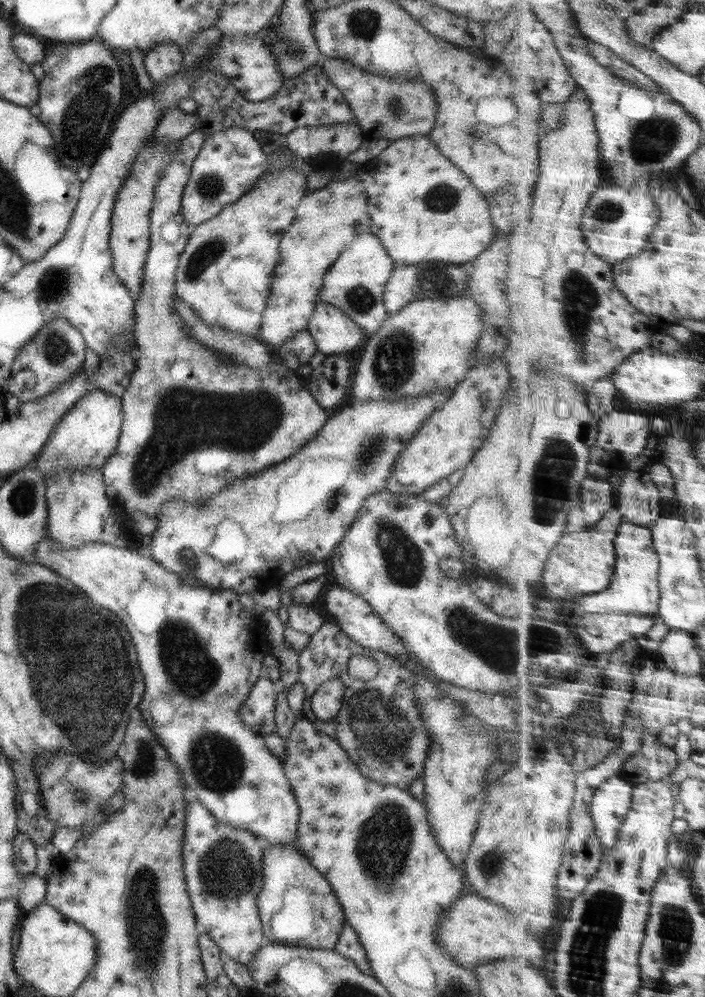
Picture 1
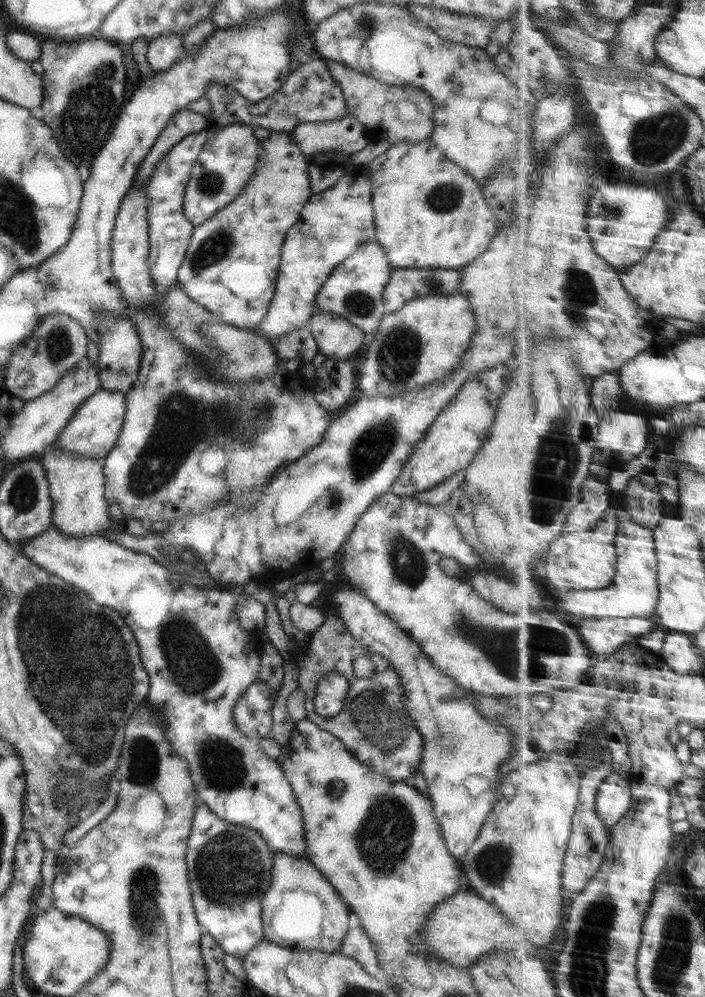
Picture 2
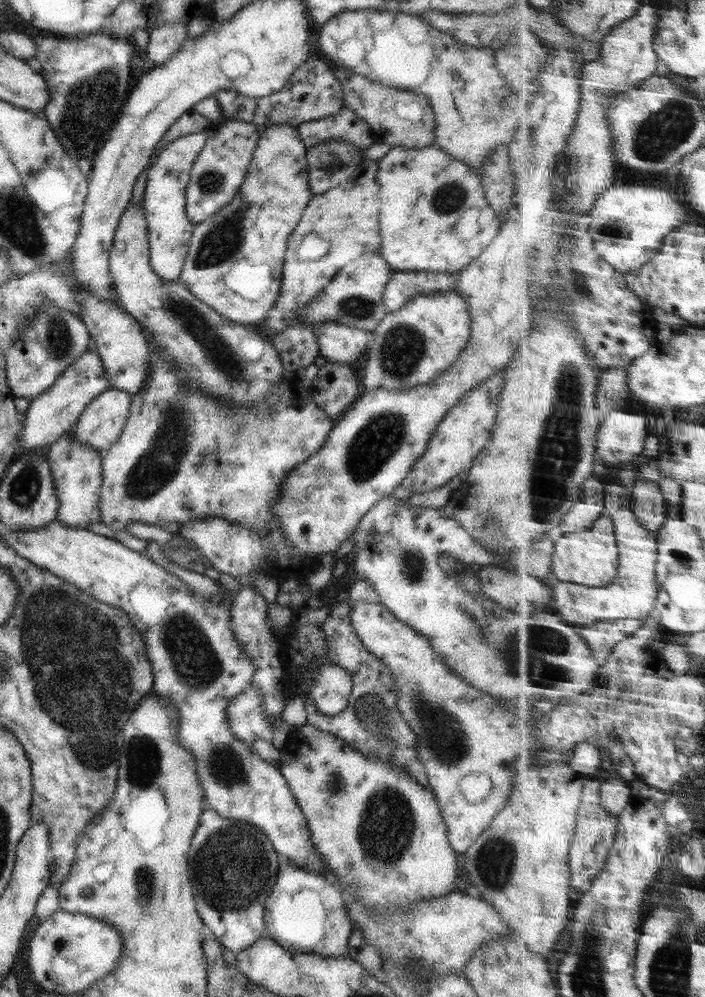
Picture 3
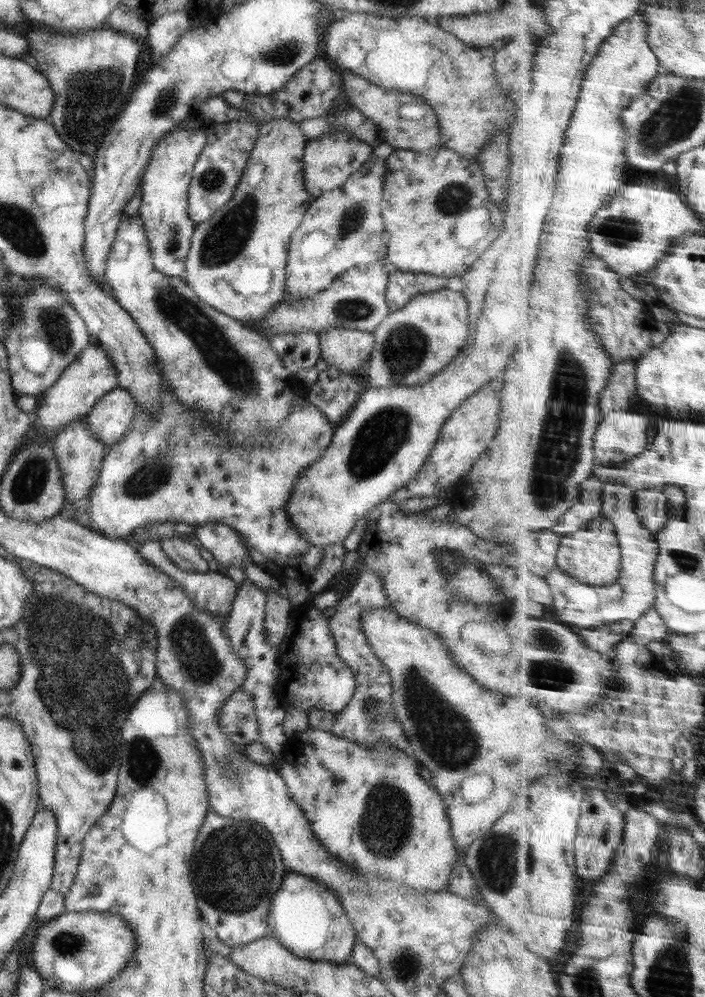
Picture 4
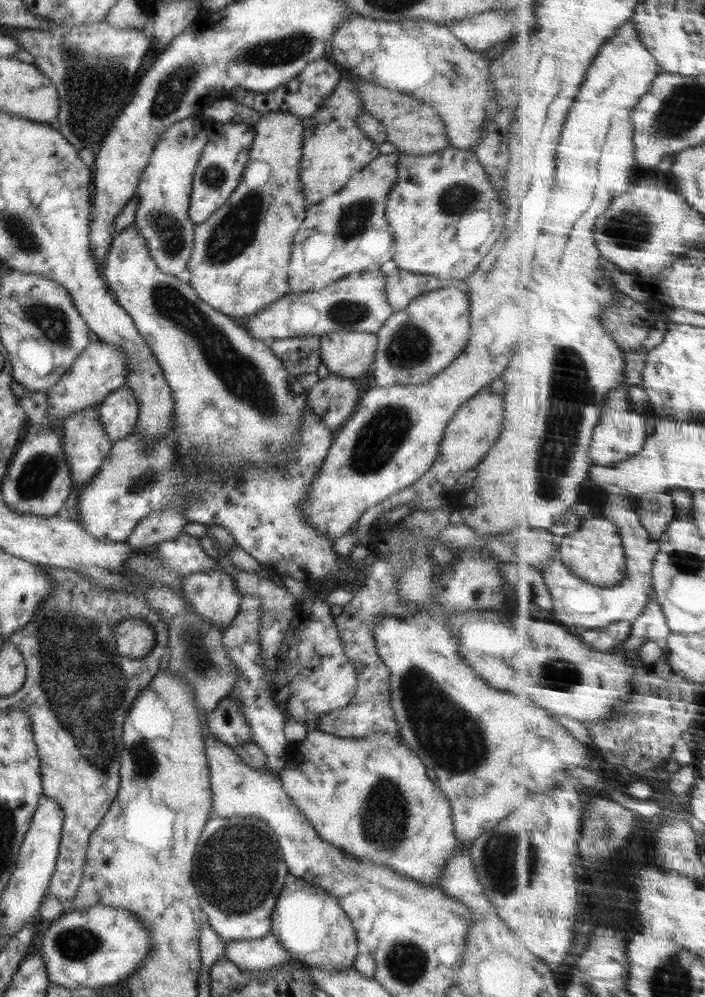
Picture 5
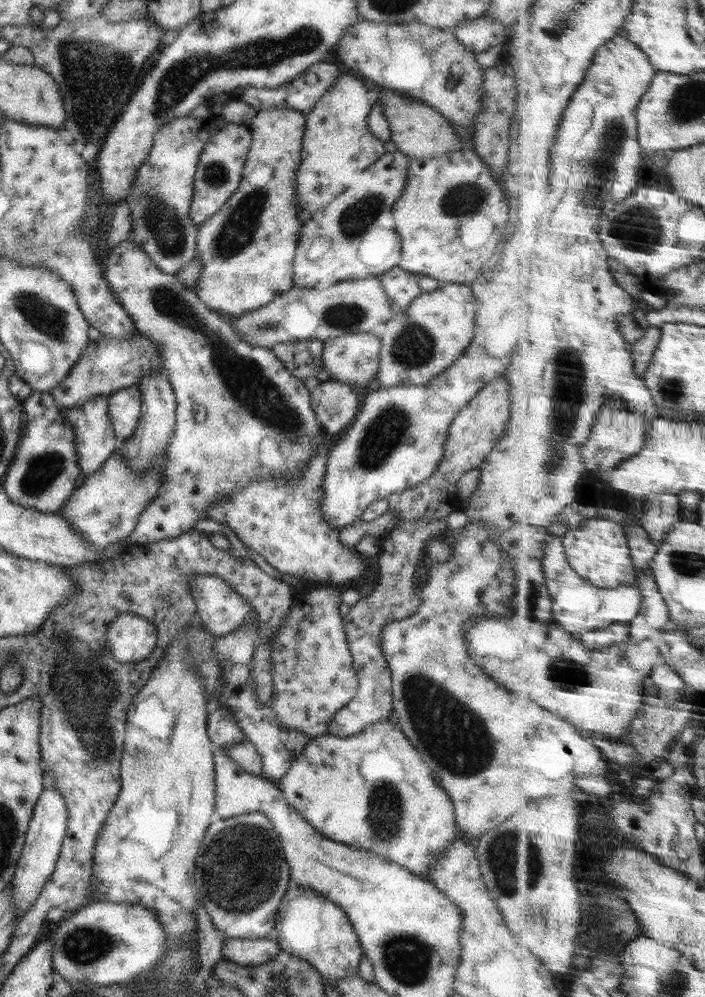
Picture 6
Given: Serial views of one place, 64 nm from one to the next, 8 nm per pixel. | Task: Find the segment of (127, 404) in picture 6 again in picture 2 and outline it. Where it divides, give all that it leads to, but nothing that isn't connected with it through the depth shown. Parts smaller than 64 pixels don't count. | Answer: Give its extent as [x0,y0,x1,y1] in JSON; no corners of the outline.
[51,389,126,460]

